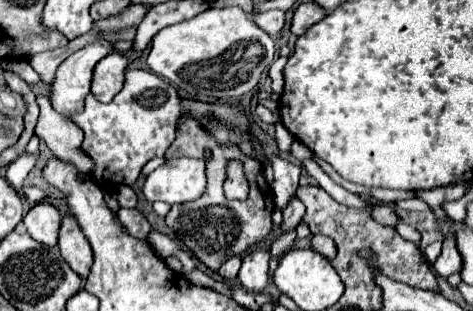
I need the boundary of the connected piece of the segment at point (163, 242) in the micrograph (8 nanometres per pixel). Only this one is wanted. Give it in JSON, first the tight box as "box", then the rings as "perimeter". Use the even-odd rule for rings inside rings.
{"box":[145,228,195,272],"perimeter":[[[151,228],[145,240],[149,242],[149,246],[153,248],[153,252],[155,252],[157,256],[161,256],[161,258],[167,258],[167,256],[179,258],[179,260],[183,262],[183,266],[185,266],[185,272],[187,272],[187,270],[191,270],[191,268],[195,268],[195,264],[193,264],[191,256],[189,256],[187,252],[183,252],[183,250],[177,246],[177,242],[175,242],[175,240],[171,240],[169,236],[163,236],[159,230]]]}

